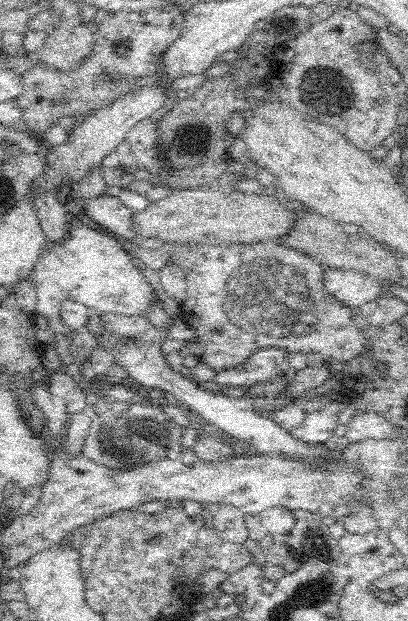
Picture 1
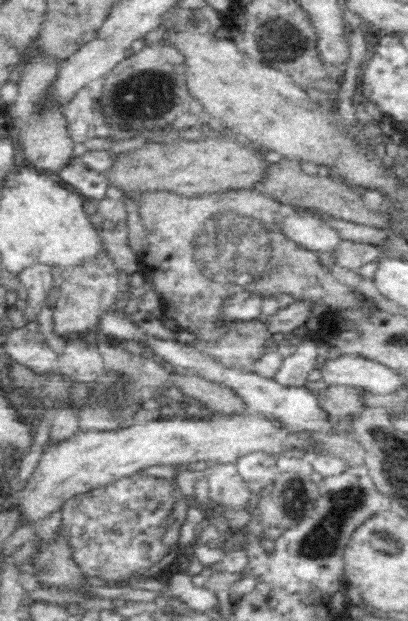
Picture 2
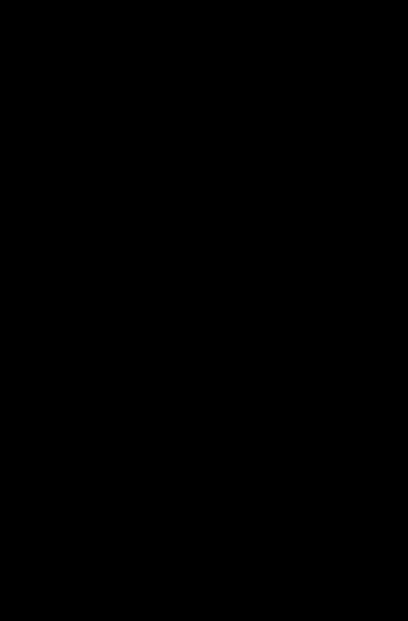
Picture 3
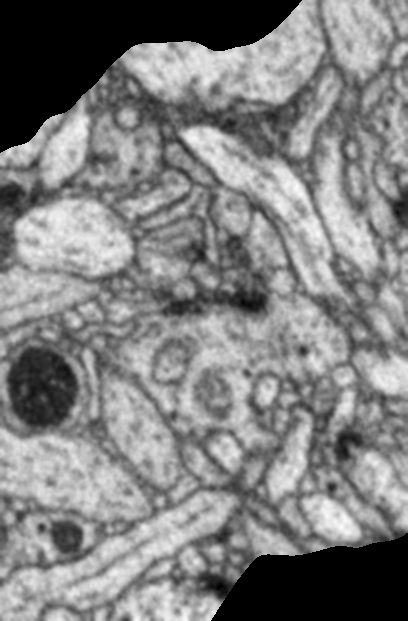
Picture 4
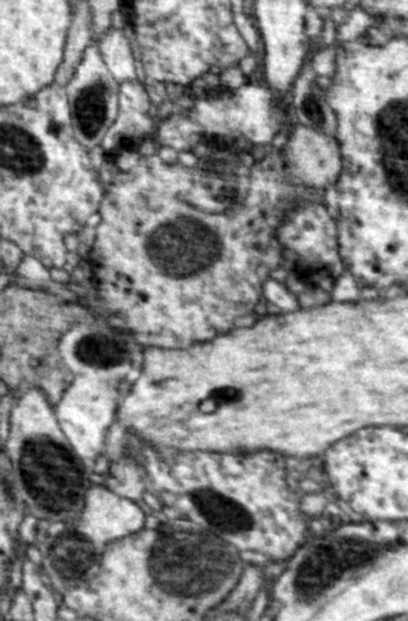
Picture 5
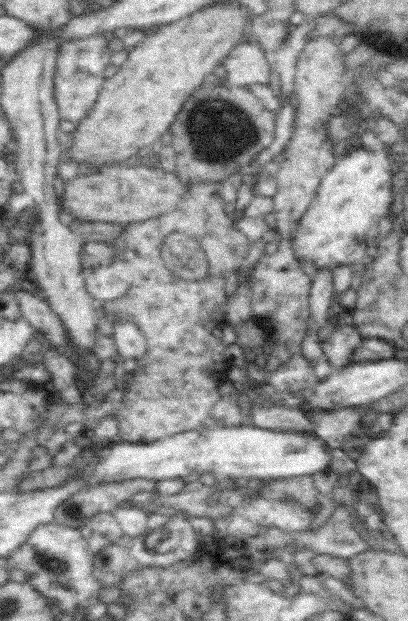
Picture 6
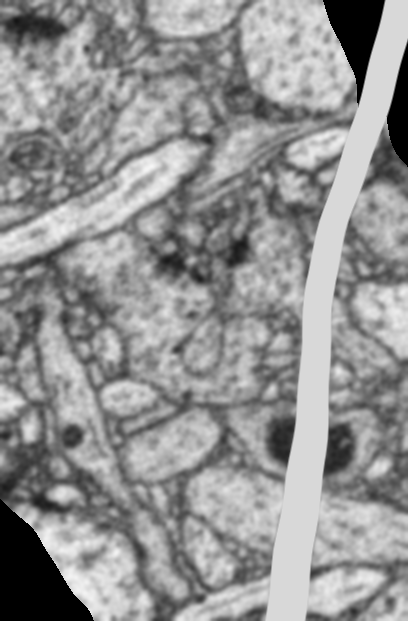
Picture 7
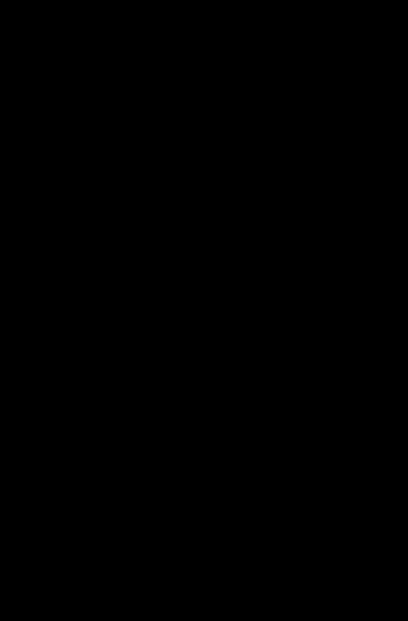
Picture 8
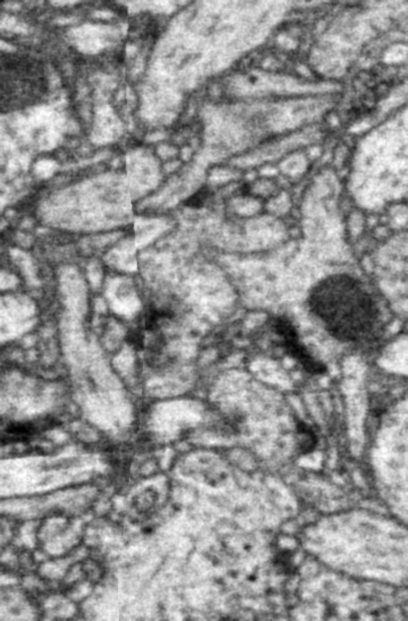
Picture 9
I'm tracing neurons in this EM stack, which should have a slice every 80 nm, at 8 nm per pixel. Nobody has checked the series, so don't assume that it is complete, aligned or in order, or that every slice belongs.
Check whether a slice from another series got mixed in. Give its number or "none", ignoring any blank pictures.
5

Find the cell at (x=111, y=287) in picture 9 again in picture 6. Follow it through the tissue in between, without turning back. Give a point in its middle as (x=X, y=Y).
(x=131, y=343)

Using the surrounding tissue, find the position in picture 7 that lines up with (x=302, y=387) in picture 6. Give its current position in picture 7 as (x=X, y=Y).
(x=249, y=179)

